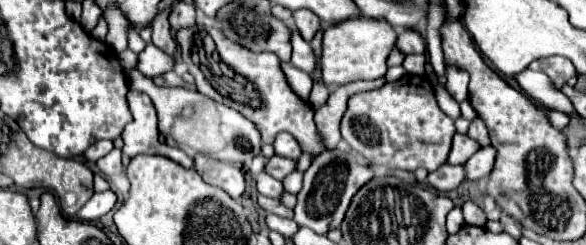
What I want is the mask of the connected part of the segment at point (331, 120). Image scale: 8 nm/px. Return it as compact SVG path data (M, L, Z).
M381 76L377 80L357 80L357 82L349 82L345 86L333 86L331 88L331 96L329 96L327 104L315 110L315 126L317 126L317 132L319 132L323 144L329 150L335 148L339 144L339 140L341 140L339 122L341 122L341 116L345 112L347 98L351 94L355 94L355 92L381 88L383 84L385 84L385 76Z

